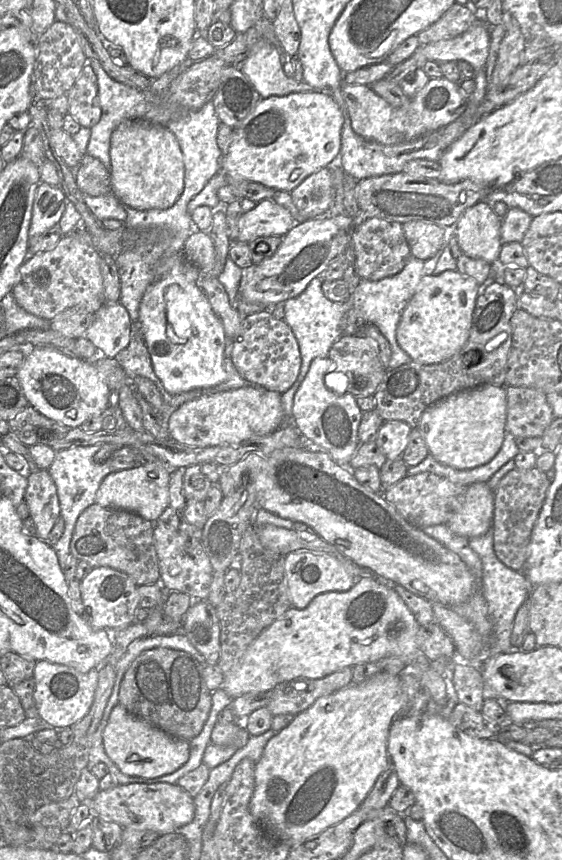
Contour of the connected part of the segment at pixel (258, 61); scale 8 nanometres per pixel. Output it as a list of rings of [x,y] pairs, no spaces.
[[[261,40],[241,65],[241,70],[263,99],[297,92],[319,91],[303,80],[297,82],[287,77],[283,69],[283,57],[284,54],[277,47]]]

